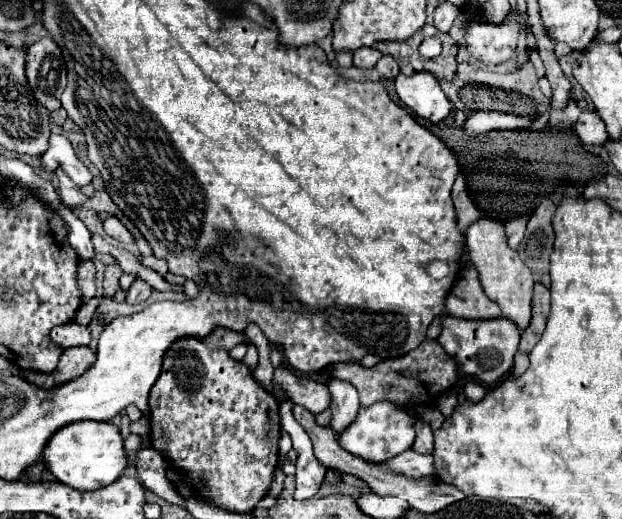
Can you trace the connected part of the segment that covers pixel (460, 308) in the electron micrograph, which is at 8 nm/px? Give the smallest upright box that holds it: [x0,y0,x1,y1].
[445,248,503,320]

